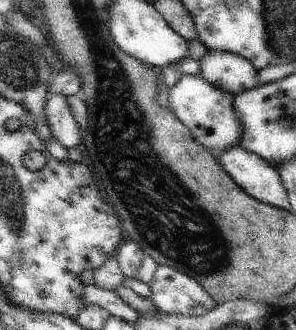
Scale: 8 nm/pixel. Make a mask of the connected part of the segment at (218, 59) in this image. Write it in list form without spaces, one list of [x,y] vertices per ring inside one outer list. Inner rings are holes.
[[[208,50],[207,56],[202,59],[202,71],[212,85],[237,95],[258,89],[261,85],[260,70],[250,59],[236,53],[212,53]]]

